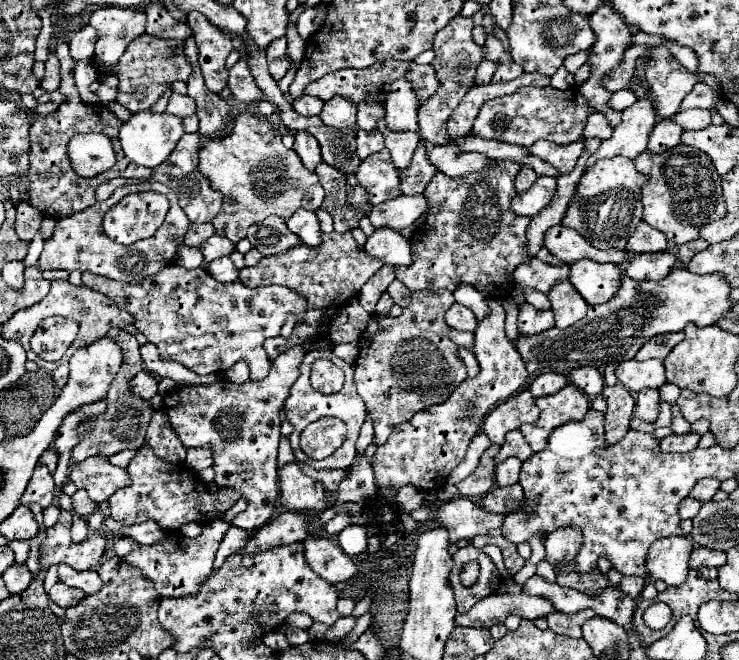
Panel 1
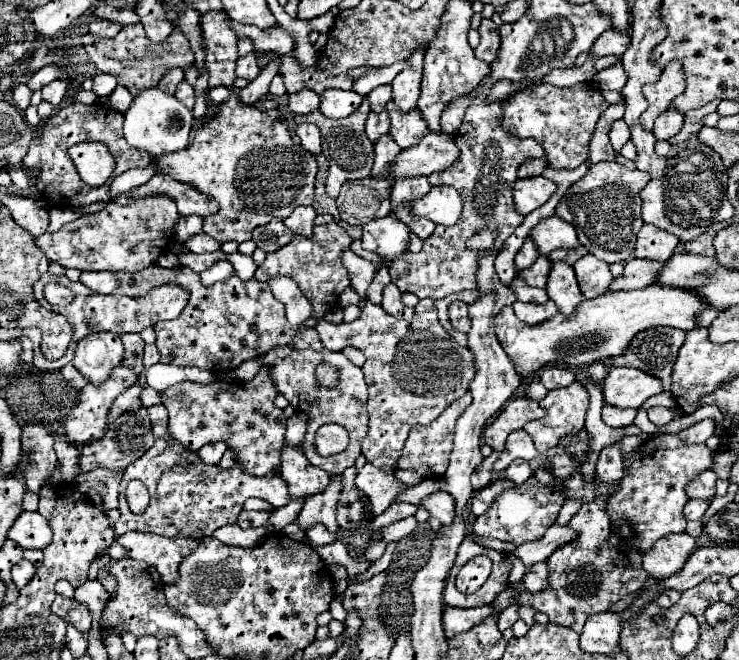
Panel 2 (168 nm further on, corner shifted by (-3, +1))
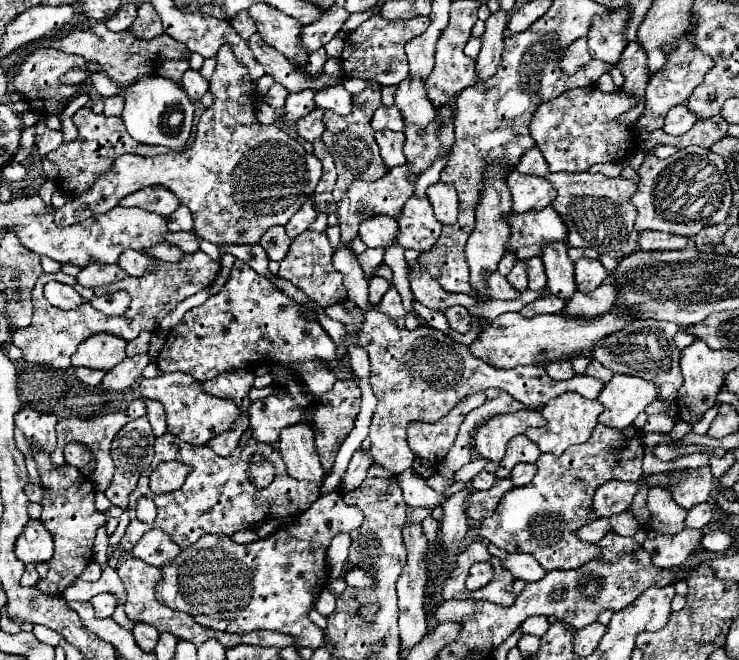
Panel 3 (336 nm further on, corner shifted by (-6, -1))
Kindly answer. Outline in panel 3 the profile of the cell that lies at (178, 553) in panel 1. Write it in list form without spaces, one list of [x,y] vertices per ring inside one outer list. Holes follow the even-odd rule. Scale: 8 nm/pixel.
[[[152,528],[138,540],[138,544],[132,550],[132,556],[148,562],[150,566],[160,568],[164,562],[176,558],[180,552],[180,546],[174,544],[164,530]]]

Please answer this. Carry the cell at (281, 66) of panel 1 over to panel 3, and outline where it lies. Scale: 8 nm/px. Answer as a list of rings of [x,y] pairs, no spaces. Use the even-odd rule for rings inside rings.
[[[276,82],[276,84],[268,90],[268,94],[262,98],[262,102],[266,102],[266,104],[272,106],[272,108],[282,108],[284,102],[286,102],[286,96],[288,96],[288,90],[286,90],[282,84]]]

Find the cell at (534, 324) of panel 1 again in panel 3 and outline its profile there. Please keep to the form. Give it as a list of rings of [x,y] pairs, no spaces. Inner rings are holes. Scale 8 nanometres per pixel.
[[[546,294],[546,298],[538,298],[532,304],[524,306],[520,310],[520,314],[526,318],[532,318],[536,314],[558,314],[558,312],[562,312],[564,306],[566,306],[566,302],[562,298],[558,298],[554,294]]]

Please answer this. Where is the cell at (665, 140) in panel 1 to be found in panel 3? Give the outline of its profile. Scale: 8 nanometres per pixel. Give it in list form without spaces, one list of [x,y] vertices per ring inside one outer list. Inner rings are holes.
[[[680,104],[668,112],[666,124],[662,130],[668,134],[674,134],[674,136],[680,136],[680,134],[688,132],[696,120],[698,120],[698,116],[694,112],[690,112],[684,104]]]

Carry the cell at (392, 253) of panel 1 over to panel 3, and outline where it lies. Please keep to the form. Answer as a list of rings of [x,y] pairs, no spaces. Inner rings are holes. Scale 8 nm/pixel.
[[[376,214],[360,224],[358,236],[368,248],[388,248],[398,236],[398,224],[390,216]]]

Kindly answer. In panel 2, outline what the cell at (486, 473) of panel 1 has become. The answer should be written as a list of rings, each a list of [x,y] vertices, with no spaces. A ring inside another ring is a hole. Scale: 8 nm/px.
[[[493,452],[491,456],[487,456],[485,460],[483,460],[483,464],[473,472],[473,476],[471,476],[471,486],[473,486],[473,490],[479,490],[479,488],[485,488],[487,484],[491,484],[491,480],[495,478],[495,474],[493,474],[493,462],[499,458],[499,452]]]

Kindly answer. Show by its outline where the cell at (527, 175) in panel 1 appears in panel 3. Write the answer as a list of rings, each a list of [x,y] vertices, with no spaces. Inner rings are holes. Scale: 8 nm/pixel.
[[[538,146],[526,150],[526,154],[522,154],[520,162],[516,164],[516,170],[522,174],[534,174],[534,176],[544,176],[548,172],[546,160],[542,156],[542,152],[538,150]]]

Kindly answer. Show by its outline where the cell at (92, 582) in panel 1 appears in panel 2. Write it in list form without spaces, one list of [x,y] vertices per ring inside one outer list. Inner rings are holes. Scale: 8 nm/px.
[[[87,580],[79,588],[75,588],[75,600],[89,606],[89,612],[93,614],[93,626],[99,626],[101,610],[109,600],[109,592],[103,588],[103,584],[99,580]]]

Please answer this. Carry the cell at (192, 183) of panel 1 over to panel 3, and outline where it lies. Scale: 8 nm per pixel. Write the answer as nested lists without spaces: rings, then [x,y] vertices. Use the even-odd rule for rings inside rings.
[[[152,186],[152,188],[138,190],[138,194],[130,194],[130,196],[122,198],[120,206],[126,206],[126,208],[138,206],[138,208],[150,210],[154,214],[170,216],[180,206],[180,200],[174,194],[170,194],[170,190],[166,190],[162,186]]]

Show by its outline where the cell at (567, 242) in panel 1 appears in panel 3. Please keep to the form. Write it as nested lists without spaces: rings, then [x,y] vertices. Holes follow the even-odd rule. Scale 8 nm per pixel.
[[[552,206],[530,210],[530,214],[510,212],[510,242],[506,242],[506,252],[512,252],[516,258],[540,256],[542,244],[558,240],[566,240],[566,226]]]

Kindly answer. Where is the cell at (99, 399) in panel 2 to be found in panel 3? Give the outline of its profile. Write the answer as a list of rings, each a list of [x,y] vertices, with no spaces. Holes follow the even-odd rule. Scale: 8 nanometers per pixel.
[[[134,356],[124,358],[118,366],[114,366],[102,380],[102,388],[112,388],[114,392],[122,392],[136,384],[142,376],[142,370],[148,366],[148,356]]]

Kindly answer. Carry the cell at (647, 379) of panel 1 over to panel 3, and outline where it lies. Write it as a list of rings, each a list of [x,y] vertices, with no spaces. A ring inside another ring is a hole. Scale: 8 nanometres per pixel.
[[[616,374],[600,392],[598,402],[604,406],[600,424],[610,428],[628,428],[656,398],[656,386],[638,376]]]

